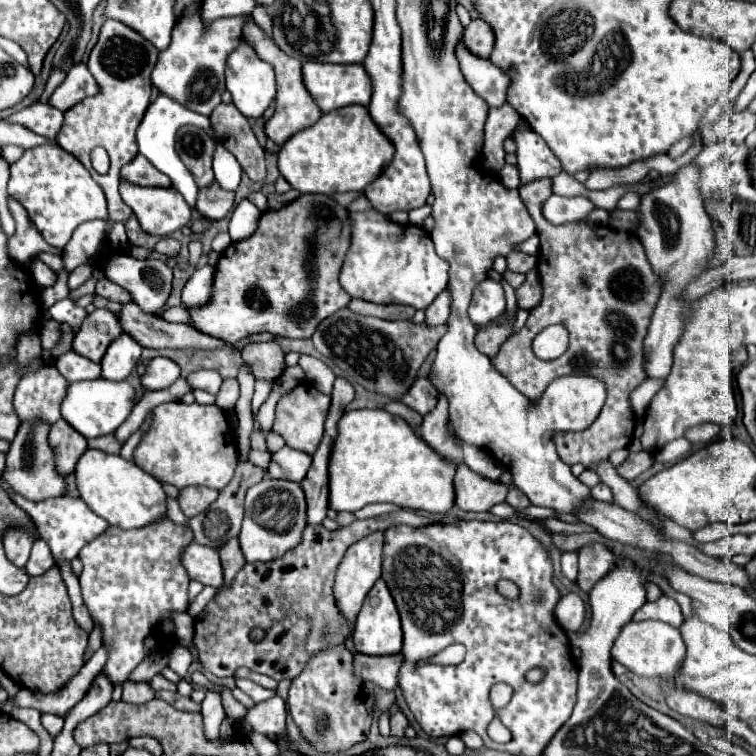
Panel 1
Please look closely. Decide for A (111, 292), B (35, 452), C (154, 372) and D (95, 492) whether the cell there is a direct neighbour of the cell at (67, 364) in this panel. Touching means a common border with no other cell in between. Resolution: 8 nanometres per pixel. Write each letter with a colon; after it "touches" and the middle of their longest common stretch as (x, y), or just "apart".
A: apart
B: apart
C: apart
D: apart

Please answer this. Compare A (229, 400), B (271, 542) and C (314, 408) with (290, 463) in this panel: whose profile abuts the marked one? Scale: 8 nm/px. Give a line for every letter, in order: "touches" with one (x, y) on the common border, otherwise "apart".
A: apart
B: touches (283, 478)
C: touches (299, 450)

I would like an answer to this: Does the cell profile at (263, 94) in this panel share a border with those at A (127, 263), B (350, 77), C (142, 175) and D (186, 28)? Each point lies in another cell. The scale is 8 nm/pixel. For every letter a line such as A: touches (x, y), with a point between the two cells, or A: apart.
A: apart
B: apart
C: apart
D: touches (226, 64)

